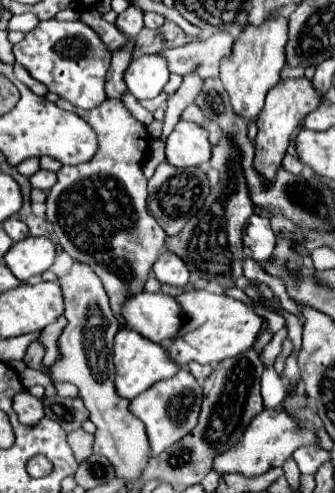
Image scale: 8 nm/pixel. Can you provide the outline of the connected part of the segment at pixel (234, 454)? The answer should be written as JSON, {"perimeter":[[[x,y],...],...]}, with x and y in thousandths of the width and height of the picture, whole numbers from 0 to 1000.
{"perimeter":[[[794,828],[746,856],[740,872],[728,876],[722,892],[704,905],[693,905],[681,917],[645,925],[639,953],[651,953],[657,961],[716,957],[728,966],[770,966],[770,961],[788,961],[794,953],[806,953],[812,945],[842,945],[848,933],[866,929],[884,909],[931,901],[931,897],[937,897],[937,876],[925,876],[925,872],[901,876],[884,868],[878,852],[854,836]]]}

